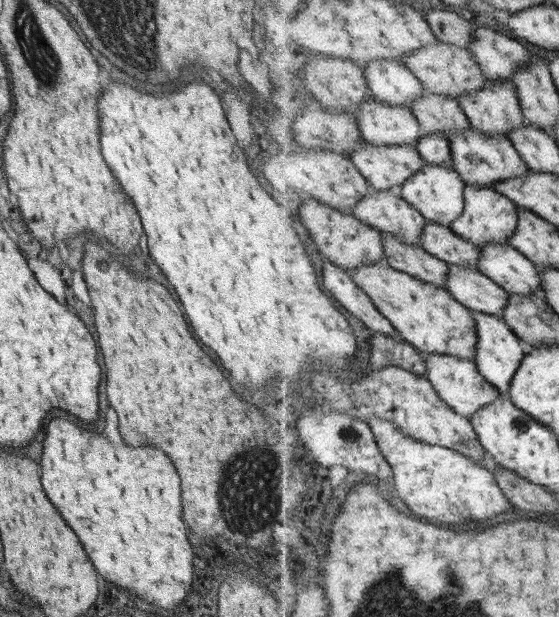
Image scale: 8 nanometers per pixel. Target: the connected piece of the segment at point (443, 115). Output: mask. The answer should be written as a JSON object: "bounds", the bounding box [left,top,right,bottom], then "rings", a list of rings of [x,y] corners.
{"bounds":[413,90,473,135],"rings":[[[427,90],[426,94],[415,101],[413,111],[420,120],[425,134],[445,132],[445,134],[449,135],[451,132],[467,132],[473,127],[462,102],[459,98],[453,98],[452,96],[443,96],[442,94],[435,94]]]}

